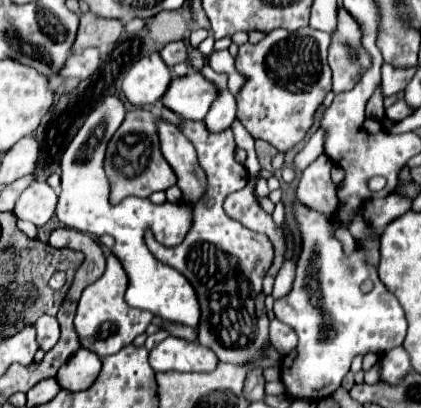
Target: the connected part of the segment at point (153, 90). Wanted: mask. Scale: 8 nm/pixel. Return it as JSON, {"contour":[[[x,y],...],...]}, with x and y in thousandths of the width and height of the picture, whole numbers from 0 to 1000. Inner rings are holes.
{"contour":[[[359,130],[316,154],[311,174],[302,174],[292,194],[292,228],[306,252],[340,262],[363,257],[387,238],[406,203],[406,174],[378,140],[378,130]]]}

